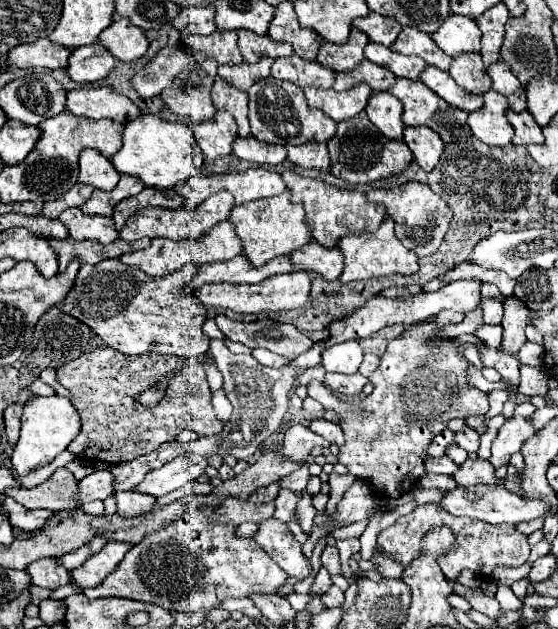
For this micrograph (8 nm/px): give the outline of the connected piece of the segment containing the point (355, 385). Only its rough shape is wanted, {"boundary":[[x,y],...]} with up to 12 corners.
{"boundary":[[327,373],[325,385],[355,397],[363,391],[367,377],[361,373]]}

